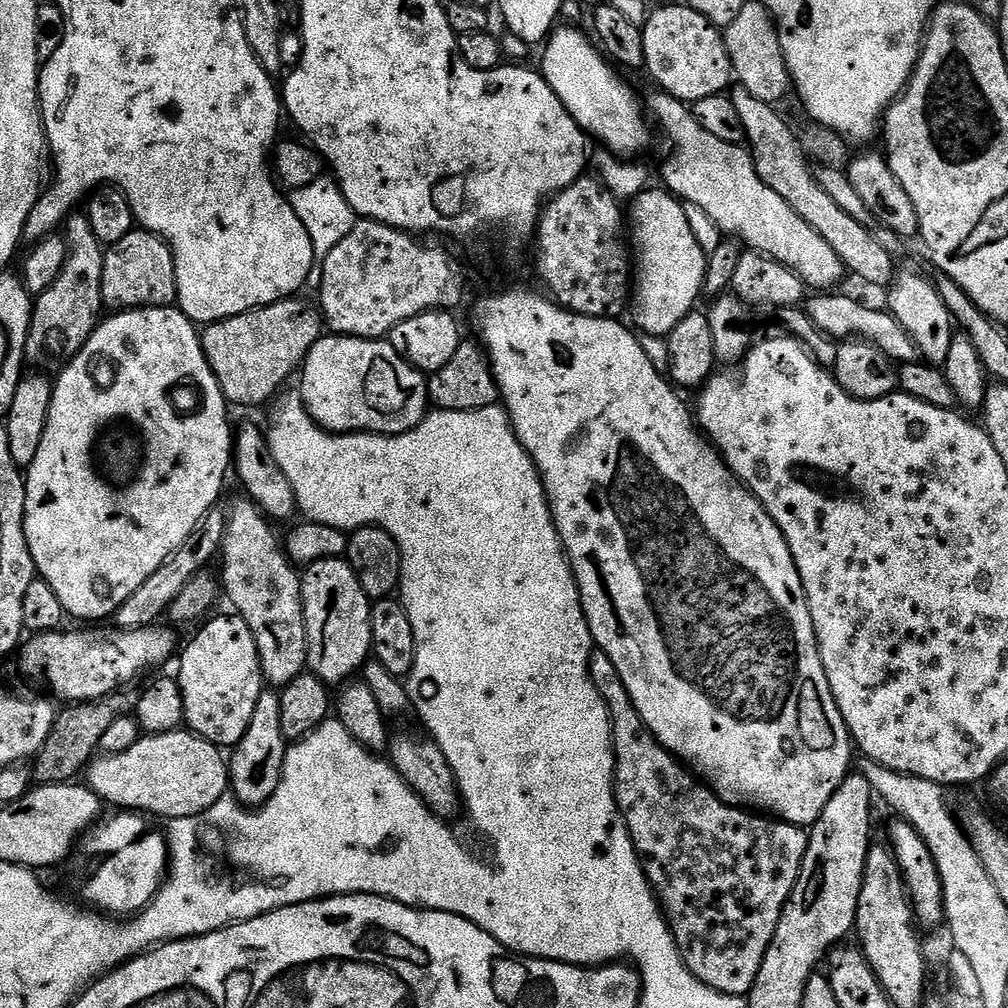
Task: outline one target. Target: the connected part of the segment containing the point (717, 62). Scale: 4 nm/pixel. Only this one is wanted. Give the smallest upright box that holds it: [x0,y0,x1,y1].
[643,3,734,102]

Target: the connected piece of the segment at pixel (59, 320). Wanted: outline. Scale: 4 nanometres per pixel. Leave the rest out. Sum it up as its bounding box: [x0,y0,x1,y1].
[25,215,105,374]

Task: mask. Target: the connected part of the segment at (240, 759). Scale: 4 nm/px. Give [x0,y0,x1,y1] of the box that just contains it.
[230,690,289,810]

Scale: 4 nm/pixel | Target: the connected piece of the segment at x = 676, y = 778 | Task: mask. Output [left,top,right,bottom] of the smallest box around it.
[588,650,808,997]

